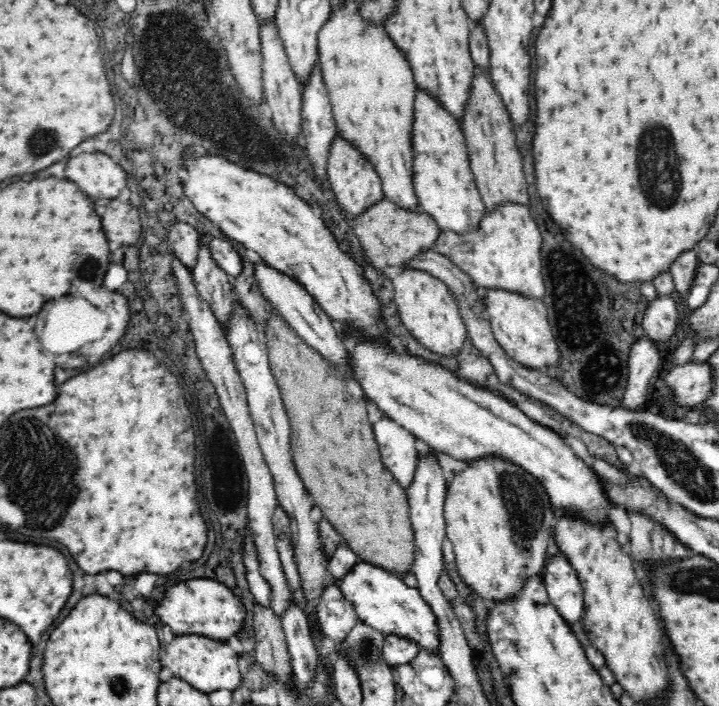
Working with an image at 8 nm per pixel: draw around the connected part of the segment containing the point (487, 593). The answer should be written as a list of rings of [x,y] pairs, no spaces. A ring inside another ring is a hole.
[[[483,457],[466,463],[467,469],[457,472],[452,483],[447,486],[443,506],[446,535],[452,542],[456,570],[462,582],[482,598],[492,602],[510,600],[518,596],[522,584],[530,576],[536,576],[544,569],[548,542],[552,538],[554,523],[559,514],[550,504],[544,486],[518,465],[502,457]]]

